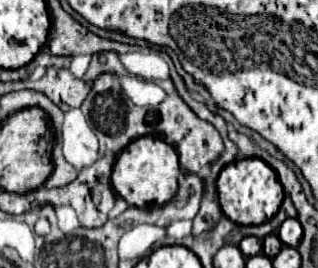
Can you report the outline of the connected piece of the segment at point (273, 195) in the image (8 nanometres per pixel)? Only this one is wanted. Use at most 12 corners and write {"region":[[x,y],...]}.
{"region":[[235,159],[217,179],[223,213],[261,225],[285,197],[275,169]]}

